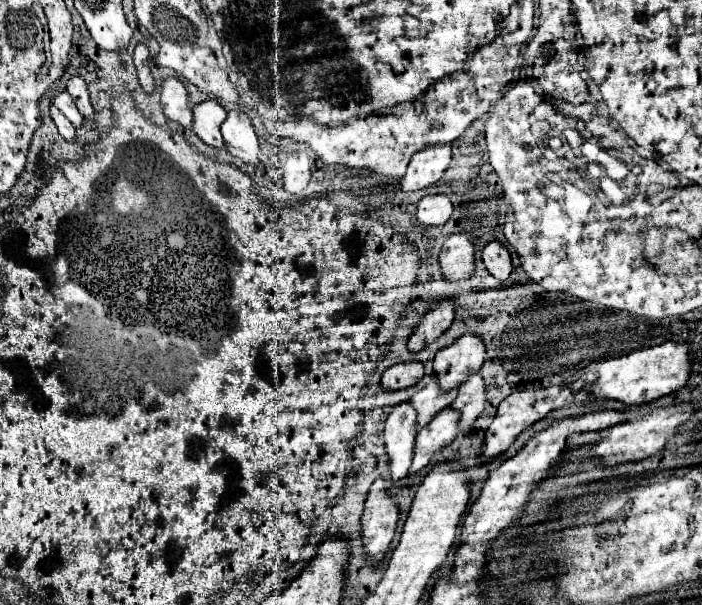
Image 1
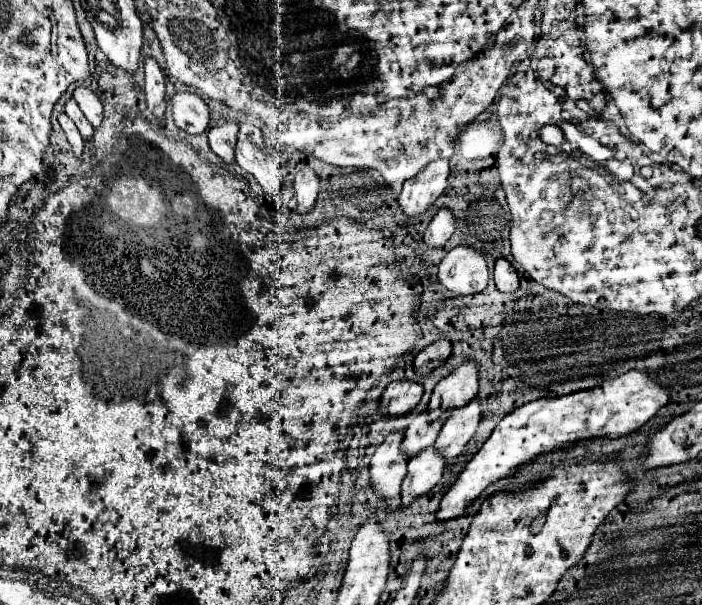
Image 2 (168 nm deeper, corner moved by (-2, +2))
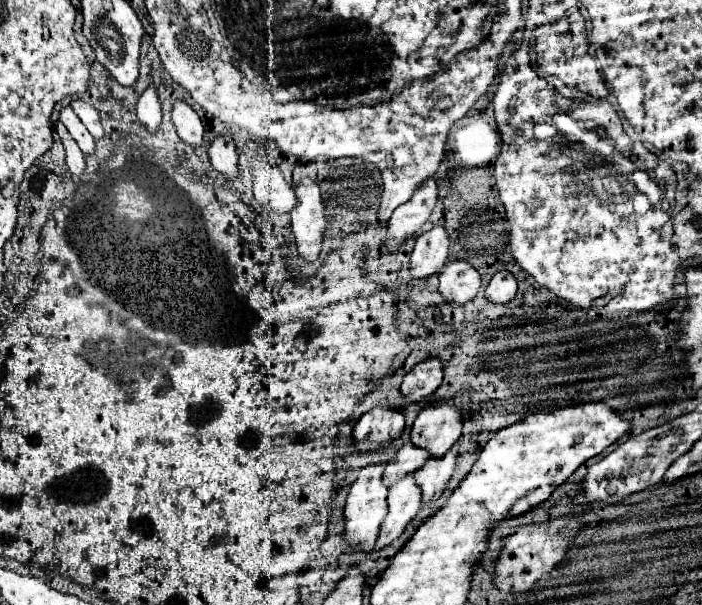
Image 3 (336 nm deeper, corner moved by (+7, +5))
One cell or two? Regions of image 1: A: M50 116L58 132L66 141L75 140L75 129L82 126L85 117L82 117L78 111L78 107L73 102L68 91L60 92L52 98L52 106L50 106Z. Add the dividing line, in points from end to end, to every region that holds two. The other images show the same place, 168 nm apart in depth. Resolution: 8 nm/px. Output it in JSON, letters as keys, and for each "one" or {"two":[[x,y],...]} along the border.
{"A":{"two":[[52,105],[64,116],[75,128]]}}

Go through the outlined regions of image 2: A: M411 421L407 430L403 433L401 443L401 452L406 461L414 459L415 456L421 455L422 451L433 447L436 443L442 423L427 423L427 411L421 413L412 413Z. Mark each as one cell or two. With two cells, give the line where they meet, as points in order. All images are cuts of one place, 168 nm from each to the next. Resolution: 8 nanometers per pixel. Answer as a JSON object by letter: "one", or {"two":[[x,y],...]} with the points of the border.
{"A":"one"}

